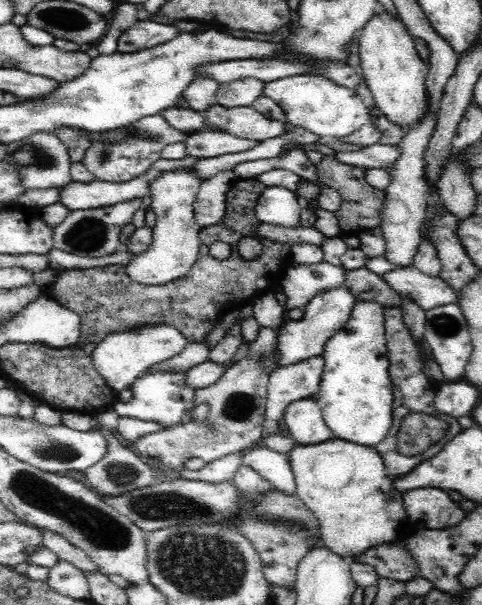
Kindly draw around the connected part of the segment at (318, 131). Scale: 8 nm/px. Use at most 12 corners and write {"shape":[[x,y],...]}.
{"shape":[[324,77],[264,83],[288,124],[339,140],[370,121],[356,91]]}

